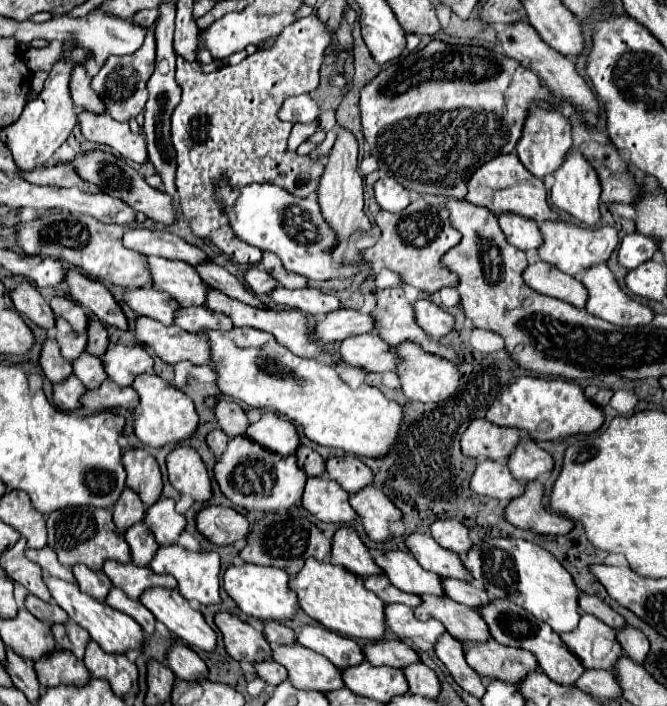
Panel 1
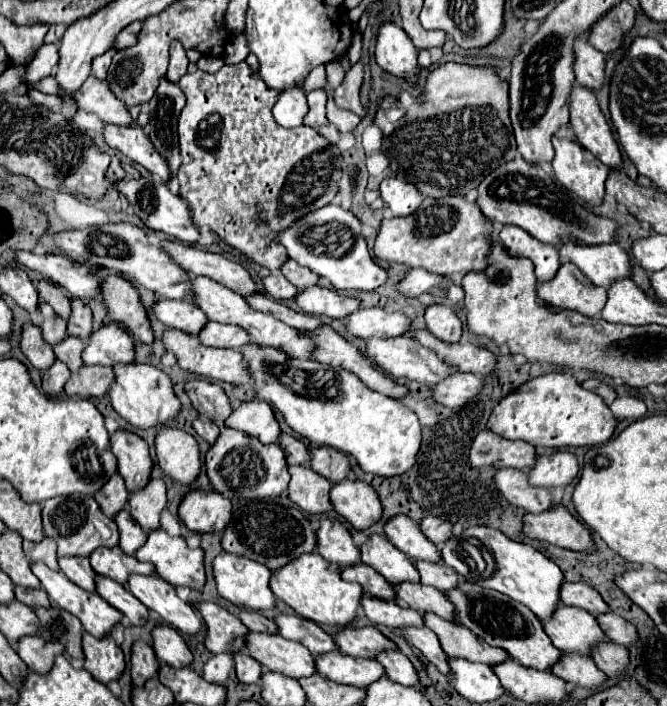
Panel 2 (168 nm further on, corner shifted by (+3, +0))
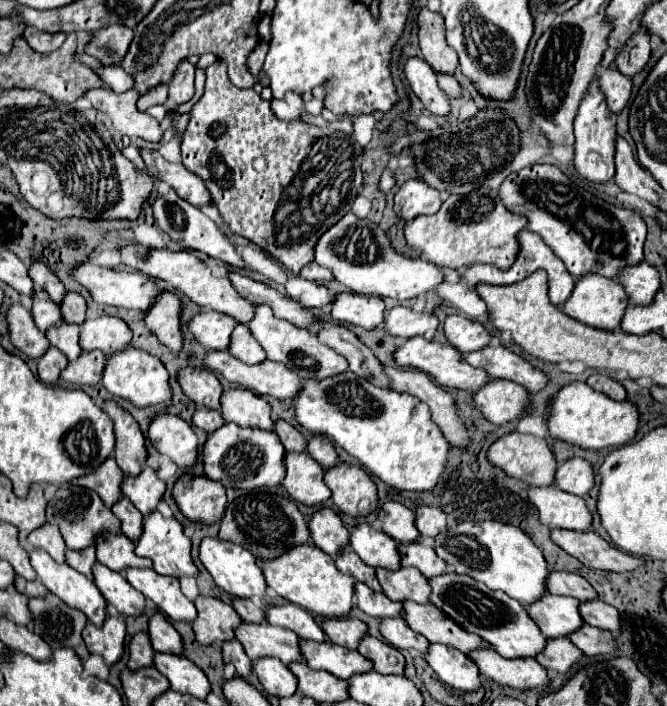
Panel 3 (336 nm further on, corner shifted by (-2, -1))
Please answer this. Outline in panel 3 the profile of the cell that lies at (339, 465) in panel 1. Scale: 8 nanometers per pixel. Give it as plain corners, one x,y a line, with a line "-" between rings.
310,435
310,437
308,437
308,447
306,447
306,451
308,451
324,469
328,469
328,467
332,467
332,465
338,463
338,455
336,455
336,451
334,451
334,445
332,445
332,441
330,441
328,437
324,437
324,435

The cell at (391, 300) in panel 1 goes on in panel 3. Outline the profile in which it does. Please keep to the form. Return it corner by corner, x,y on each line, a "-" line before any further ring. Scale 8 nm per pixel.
498,345
498,347
484,347
476,353
464,355
468,363
474,367
484,369
494,379
508,379
514,383
524,385
526,389
538,393
548,385
548,375
542,369
532,367
528,361
524,361
520,355
512,353
510,349

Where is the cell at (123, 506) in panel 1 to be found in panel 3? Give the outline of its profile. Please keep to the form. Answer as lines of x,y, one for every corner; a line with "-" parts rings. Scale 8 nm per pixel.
108,457
108,461
104,461
104,465
100,465
100,469
96,469
96,473
88,473
88,477
78,477
76,481
70,481
70,485
80,485
80,487
88,487
88,489
96,491
100,495
100,499
104,501
104,505
112,507
112,503
116,503
122,495
122,491
120,491
122,477
124,477
124,473
116,465
114,457

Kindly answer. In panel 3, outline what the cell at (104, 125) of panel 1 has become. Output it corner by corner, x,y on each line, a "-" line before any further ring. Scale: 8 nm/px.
142,151
142,159
154,177
166,181
188,203
196,207
212,205
212,195
208,193
204,181
190,173
182,163
170,163
158,151

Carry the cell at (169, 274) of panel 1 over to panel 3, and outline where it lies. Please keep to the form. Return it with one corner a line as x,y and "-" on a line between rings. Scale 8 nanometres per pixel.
266,305
256,307
256,317
250,321
248,329
256,337
256,341
264,347
270,361
278,361
278,363
286,365
288,369
292,369
302,379
320,381
324,377
334,377
336,373
344,373
348,369
348,361
342,355
338,355
332,347
320,343
318,337
308,333
306,329
300,329
300,327
296,327
284,319
278,319
272,313
272,309

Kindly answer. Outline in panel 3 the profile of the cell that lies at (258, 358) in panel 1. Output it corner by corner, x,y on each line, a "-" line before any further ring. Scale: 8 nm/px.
346,371
334,377
328,377
324,381
302,381
304,389
294,399
296,419
298,423
310,431
326,435
328,439
336,441
344,451
348,451
352,457
360,461
360,465
370,471
372,475
380,477
384,483
402,489
402,491
432,491
442,473
444,465
448,461
448,441
444,439
440,427
432,421
430,409
426,403
422,403
418,397
412,397
408,393
398,393
392,389
380,389
372,385
370,381
364,381
362,377
356,377
356,373

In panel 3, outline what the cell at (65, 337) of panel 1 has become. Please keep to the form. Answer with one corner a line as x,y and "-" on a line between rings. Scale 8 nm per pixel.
36,287
32,293
32,317
34,317
34,323
40,327
40,331
46,331
48,325
52,327
58,321
62,321
58,305
40,287

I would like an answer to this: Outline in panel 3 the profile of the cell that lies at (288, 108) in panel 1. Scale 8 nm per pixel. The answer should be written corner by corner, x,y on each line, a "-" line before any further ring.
286,93
282,99
272,99
270,101
272,111
276,113
278,119
298,119
300,113
304,111
304,101
298,93

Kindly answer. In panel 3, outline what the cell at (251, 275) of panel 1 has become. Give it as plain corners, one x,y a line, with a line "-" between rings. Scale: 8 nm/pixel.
294,275
288,285
286,285
286,293
298,301
300,305
308,307
308,309
318,309
324,305
330,305
336,297
336,293
332,293
330,289
326,289
322,283
318,281
308,281
302,279
298,275

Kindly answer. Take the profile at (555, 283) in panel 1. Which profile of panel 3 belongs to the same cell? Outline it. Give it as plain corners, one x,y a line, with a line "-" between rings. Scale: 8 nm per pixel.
588,273
582,279
578,279
570,299
562,305
562,311
568,313
570,317
574,317
576,321
590,325
594,329
602,329
602,331
616,331
620,327
620,321
624,317
624,309
630,305
628,295
624,293
624,287
608,277
596,275
596,273

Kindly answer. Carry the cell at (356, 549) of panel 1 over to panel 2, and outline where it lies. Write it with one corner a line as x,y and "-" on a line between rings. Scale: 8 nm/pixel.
331,518
321,520
321,528
317,530
317,552
341,568
361,562
359,548
353,544
349,530
339,520

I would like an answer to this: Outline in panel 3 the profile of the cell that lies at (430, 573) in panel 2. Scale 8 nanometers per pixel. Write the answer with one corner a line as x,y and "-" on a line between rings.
422,541
414,543
400,543
398,545
400,561
406,567
416,567
426,579
438,577
446,573
446,563
440,561
440,557
434,553
432,547
426,547

